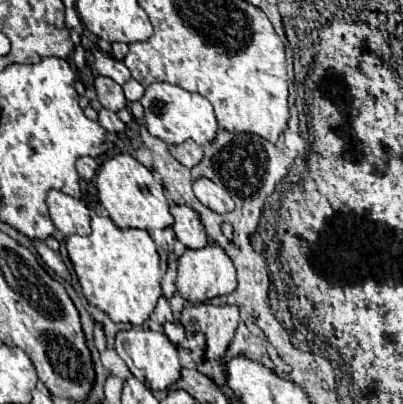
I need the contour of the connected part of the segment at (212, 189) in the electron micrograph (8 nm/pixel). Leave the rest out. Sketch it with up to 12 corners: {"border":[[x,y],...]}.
{"border":[[205,177],[193,183],[195,197],[215,213],[229,213],[229,191]]}

